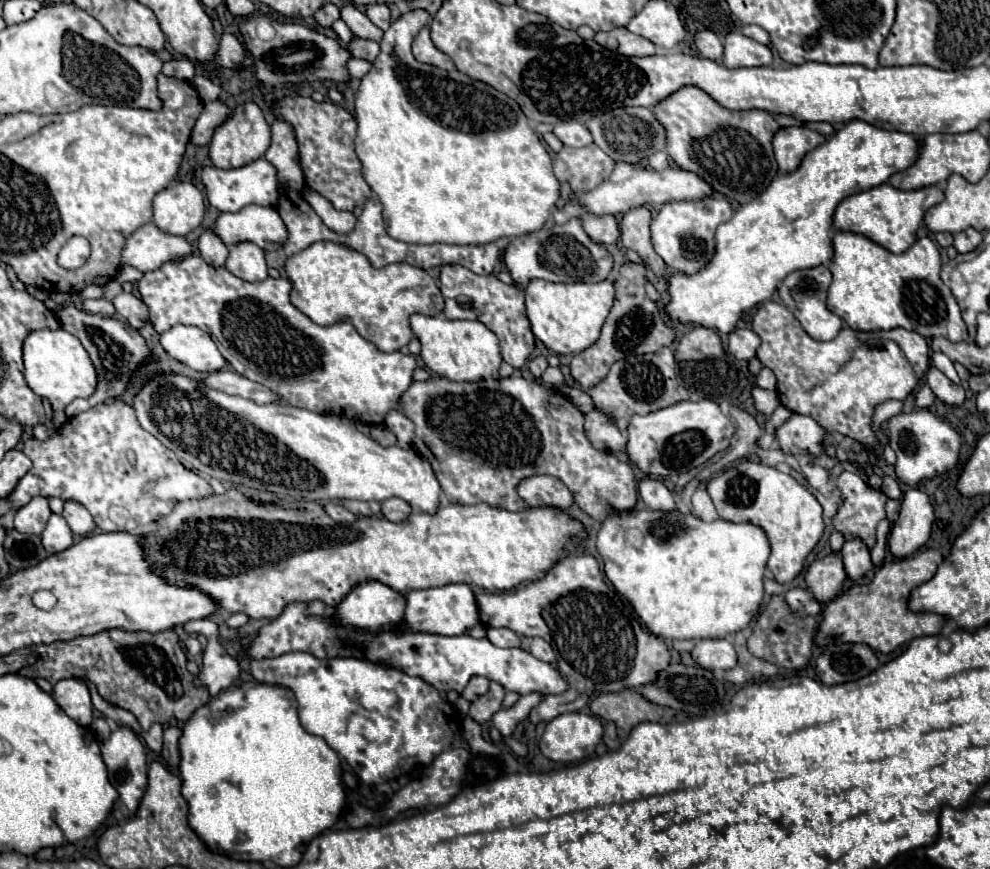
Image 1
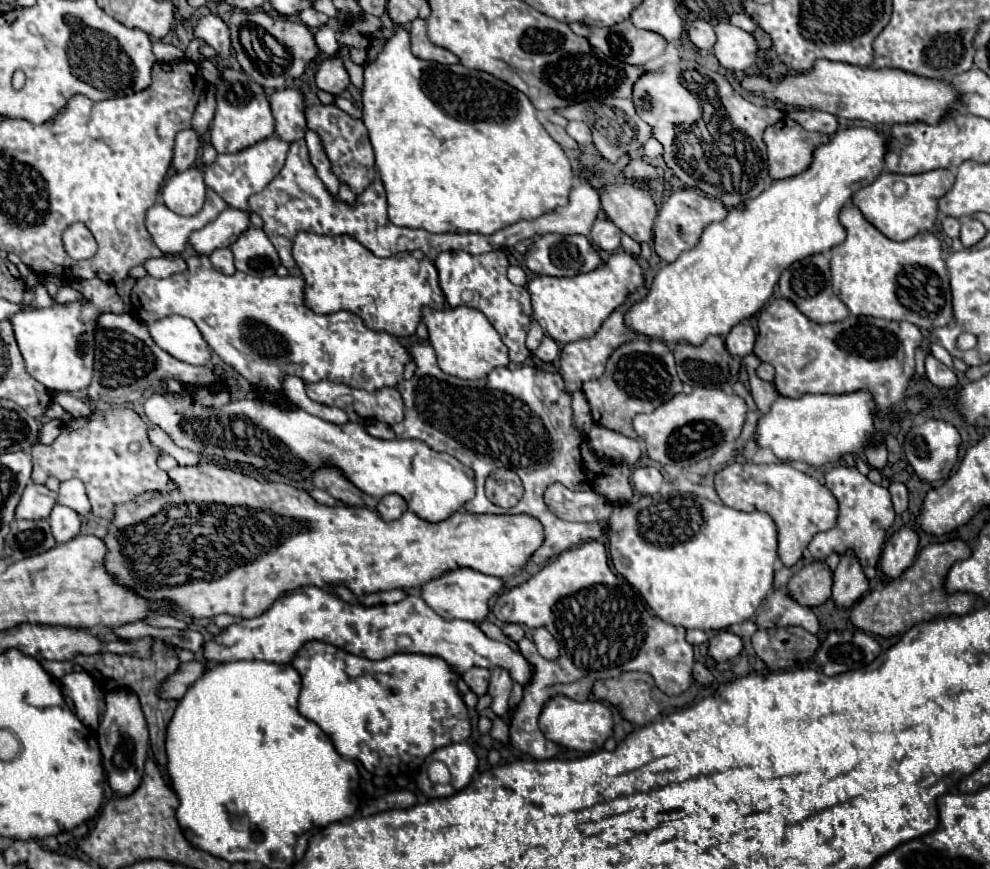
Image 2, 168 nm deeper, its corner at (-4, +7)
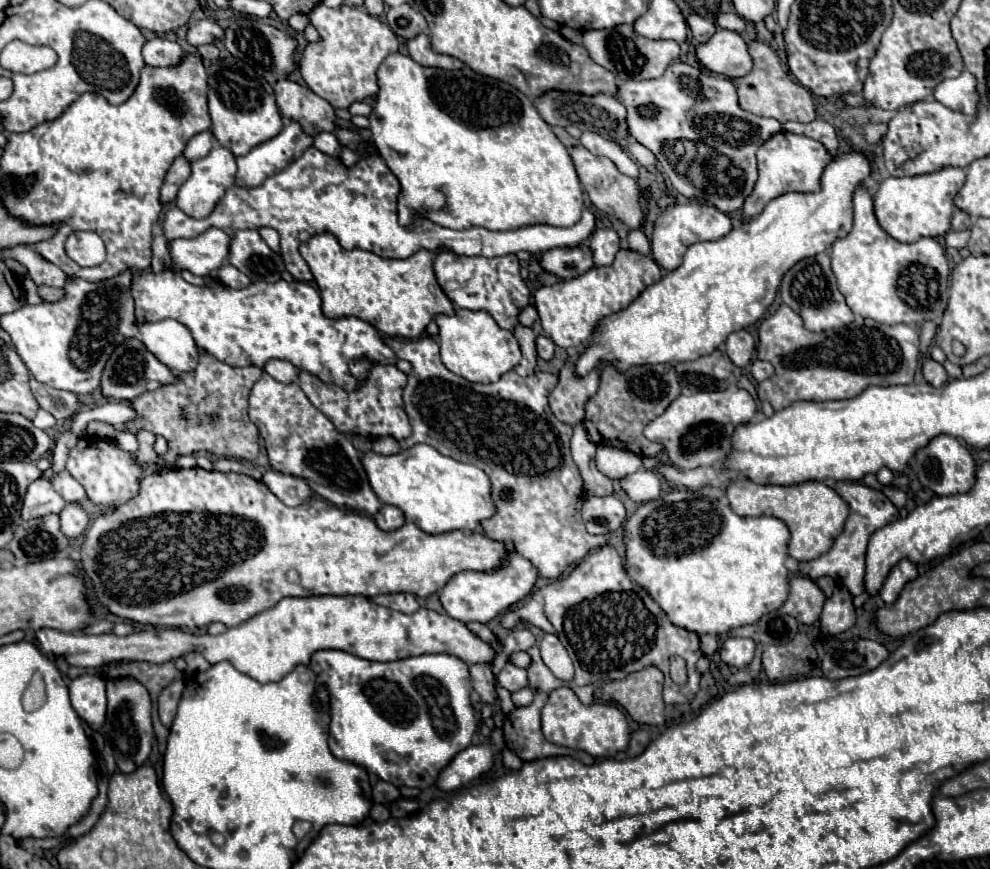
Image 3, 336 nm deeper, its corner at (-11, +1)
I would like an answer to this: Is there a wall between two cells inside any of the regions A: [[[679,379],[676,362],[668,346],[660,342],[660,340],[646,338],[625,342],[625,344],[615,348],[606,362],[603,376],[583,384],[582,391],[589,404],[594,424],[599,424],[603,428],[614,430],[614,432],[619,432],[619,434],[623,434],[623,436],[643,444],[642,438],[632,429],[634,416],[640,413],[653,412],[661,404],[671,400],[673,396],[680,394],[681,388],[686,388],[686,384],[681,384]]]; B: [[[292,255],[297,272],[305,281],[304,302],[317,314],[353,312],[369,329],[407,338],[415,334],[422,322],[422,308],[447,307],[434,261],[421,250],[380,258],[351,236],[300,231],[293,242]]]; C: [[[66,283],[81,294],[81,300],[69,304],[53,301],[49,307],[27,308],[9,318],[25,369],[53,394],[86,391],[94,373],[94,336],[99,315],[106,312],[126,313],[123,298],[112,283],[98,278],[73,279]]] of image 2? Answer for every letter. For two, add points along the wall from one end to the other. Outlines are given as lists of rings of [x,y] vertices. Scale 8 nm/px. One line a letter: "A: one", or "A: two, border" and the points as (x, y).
A: one
B: one
C: one

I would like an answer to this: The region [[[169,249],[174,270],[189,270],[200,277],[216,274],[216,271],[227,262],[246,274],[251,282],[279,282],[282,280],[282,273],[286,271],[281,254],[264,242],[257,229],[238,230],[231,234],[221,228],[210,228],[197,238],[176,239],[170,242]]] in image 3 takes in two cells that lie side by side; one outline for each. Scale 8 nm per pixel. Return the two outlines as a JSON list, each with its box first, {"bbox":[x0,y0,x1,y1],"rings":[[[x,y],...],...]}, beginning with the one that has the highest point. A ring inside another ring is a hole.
[{"bbox":[169,228,232,276],"rings":[[[210,228],[197,238],[176,239],[169,243],[173,269],[189,270],[195,276],[216,274],[230,255],[232,234]]]},{"bbox":[228,229,286,282],"rings":[[[257,229],[232,234],[228,263],[246,274],[251,282],[279,282],[286,271],[281,254],[264,242]]]}]

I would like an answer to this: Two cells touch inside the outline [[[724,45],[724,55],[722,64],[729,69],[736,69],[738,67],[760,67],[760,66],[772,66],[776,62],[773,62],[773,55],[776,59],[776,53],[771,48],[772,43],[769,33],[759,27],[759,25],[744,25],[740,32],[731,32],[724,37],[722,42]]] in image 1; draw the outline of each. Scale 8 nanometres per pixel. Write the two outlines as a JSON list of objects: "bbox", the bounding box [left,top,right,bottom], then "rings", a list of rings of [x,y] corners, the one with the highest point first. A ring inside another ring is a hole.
[{"bbox":[740,25,772,47],"rings":[[[744,25],[740,32],[742,35],[745,35],[745,37],[750,37],[758,43],[768,45],[770,47],[772,46],[769,33],[767,33],[763,27],[759,27],[759,25]]]},{"bbox":[722,32,776,69],"rings":[[[741,32],[728,33],[722,45],[724,45],[722,64],[729,69],[772,66],[776,63],[773,62],[773,55],[776,59],[773,48],[745,37]]]}]

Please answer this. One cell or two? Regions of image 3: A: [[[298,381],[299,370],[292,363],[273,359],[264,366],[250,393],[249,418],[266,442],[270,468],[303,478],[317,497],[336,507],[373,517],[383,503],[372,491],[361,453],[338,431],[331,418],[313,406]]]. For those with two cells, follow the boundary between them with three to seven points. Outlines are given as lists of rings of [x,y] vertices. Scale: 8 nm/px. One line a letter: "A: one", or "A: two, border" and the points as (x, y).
A: two, border (263, 370), (265, 369), (275, 379), (283, 383), (297, 382)

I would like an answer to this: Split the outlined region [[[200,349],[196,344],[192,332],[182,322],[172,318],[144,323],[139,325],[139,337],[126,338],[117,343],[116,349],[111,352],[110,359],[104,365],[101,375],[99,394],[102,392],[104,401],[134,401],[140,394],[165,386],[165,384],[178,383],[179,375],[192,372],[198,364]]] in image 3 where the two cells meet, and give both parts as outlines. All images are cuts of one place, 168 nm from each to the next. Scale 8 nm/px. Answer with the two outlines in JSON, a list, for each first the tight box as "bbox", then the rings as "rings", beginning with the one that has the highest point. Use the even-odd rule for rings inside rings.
[{"bbox":[139,318,200,375],"rings":[[[172,318],[139,325],[139,340],[178,375],[196,369],[200,349],[192,332]]]},{"bbox":[99,337,178,401],"rings":[[[139,337],[126,338],[117,343],[116,349],[111,352],[110,359],[104,365],[101,375],[99,394],[102,392],[104,401],[134,401],[140,394],[165,386],[165,384],[178,383],[178,373],[160,362],[156,355],[149,352]]]}]

